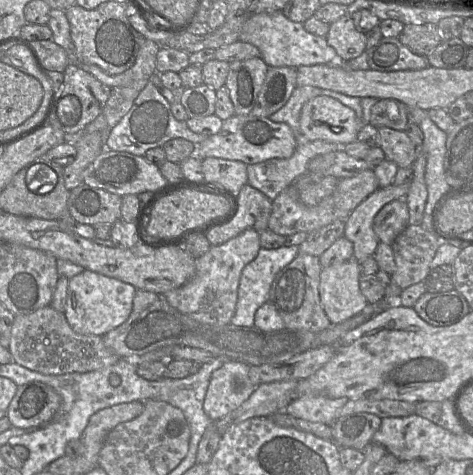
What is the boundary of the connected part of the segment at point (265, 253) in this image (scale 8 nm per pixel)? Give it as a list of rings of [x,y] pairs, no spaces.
[[[298,246],[260,248],[257,257],[242,271],[236,309],[230,324],[240,327],[254,326],[257,309],[269,302],[269,292],[274,278],[298,253]]]

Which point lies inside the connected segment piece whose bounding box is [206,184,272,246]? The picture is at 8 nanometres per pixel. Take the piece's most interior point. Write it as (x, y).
(254, 208)

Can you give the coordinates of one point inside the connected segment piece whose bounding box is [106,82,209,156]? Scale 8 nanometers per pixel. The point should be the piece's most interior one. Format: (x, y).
(149, 123)

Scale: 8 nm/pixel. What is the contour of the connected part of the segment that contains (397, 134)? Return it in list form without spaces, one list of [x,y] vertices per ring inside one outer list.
[[[378,127],[379,145],[385,159],[397,164],[399,168],[412,167],[418,157],[418,149],[403,131],[388,127]]]

